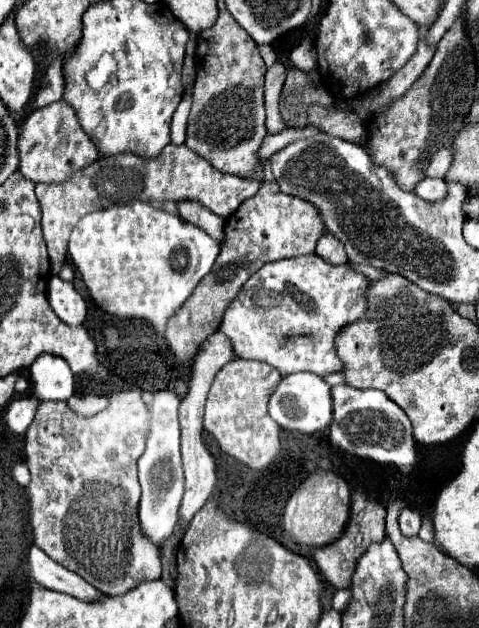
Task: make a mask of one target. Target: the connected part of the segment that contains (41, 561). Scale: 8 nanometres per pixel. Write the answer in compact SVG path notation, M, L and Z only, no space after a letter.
M33 545L29 551L29 565L31 565L31 577L39 585L43 585L51 591L61 591L61 593L73 595L81 601L97 601L103 597L101 591L97 591L93 585L89 585L77 573L55 563L37 545Z

